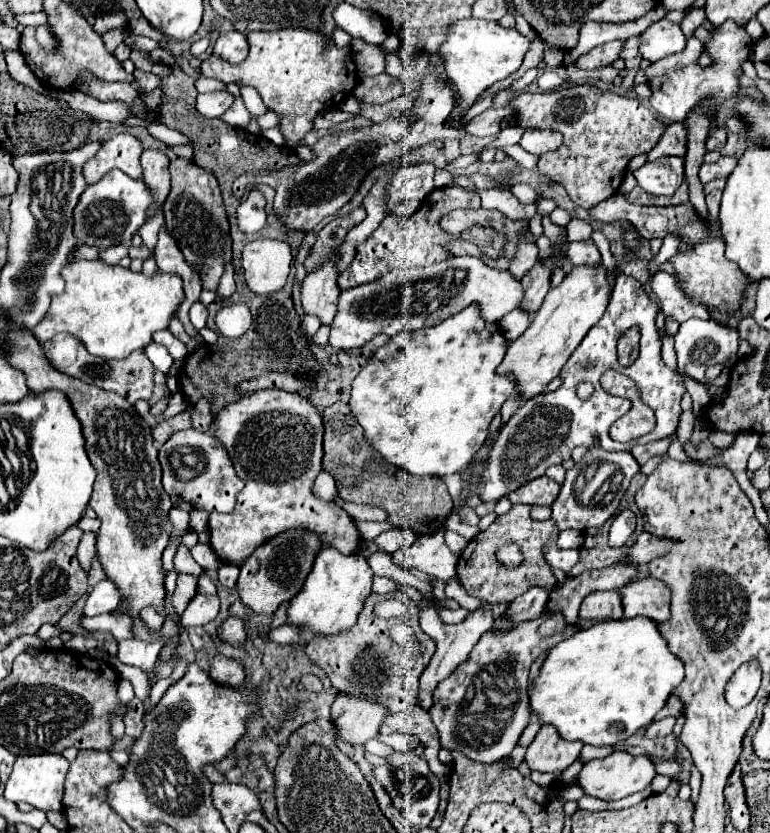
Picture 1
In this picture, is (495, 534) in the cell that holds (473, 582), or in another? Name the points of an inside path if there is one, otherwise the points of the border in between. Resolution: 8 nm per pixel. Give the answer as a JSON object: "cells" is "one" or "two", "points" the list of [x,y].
{"cells":"one","points":[[477,568]]}

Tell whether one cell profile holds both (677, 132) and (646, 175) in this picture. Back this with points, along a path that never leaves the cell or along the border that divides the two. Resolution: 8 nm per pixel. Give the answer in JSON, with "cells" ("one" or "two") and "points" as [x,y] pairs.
{"cells":"two","points":[[648,162],[654,162],[656,161],[656,159],[661,159],[662,157],[669,156],[683,158]]}

